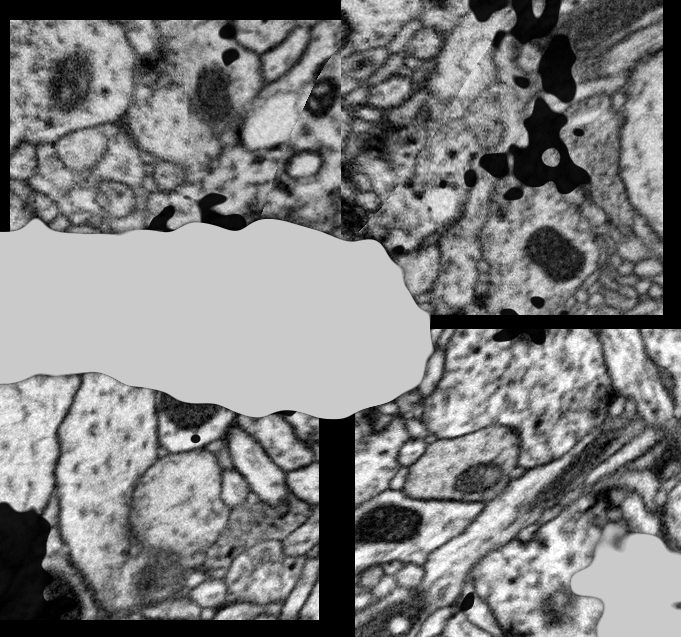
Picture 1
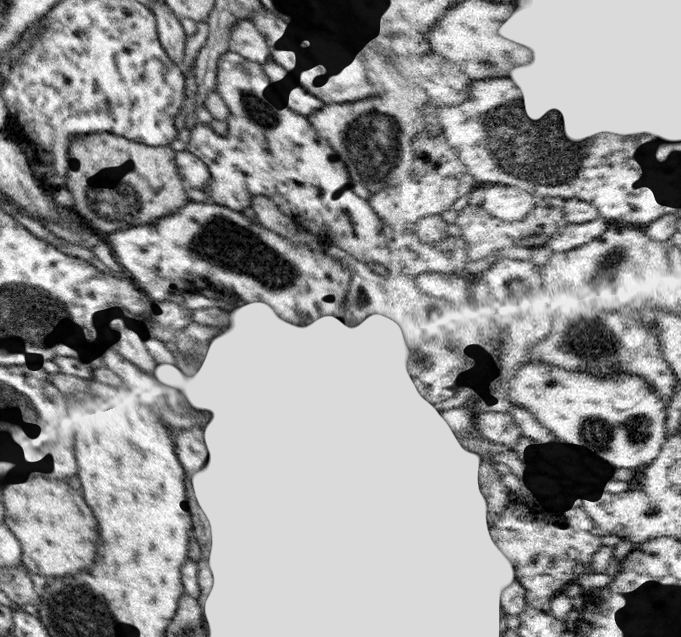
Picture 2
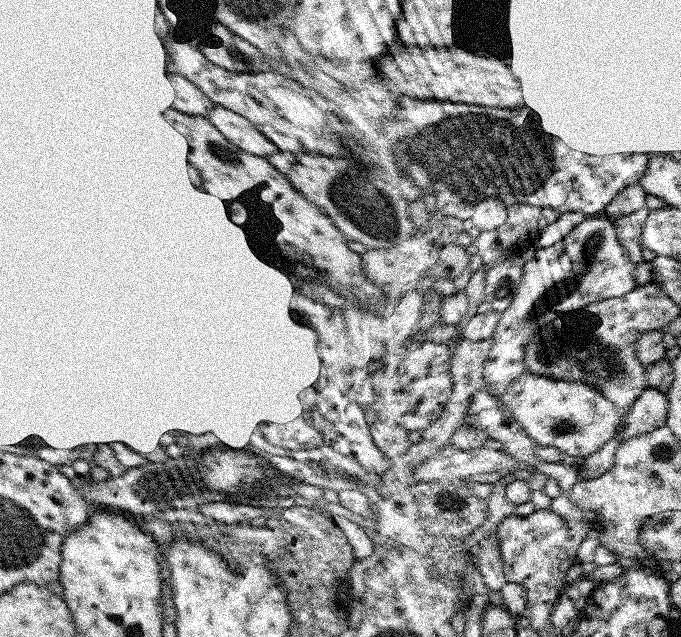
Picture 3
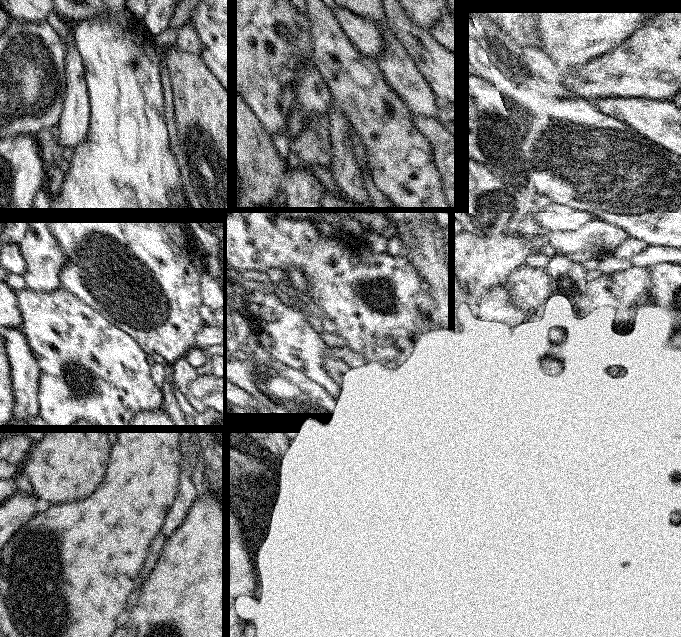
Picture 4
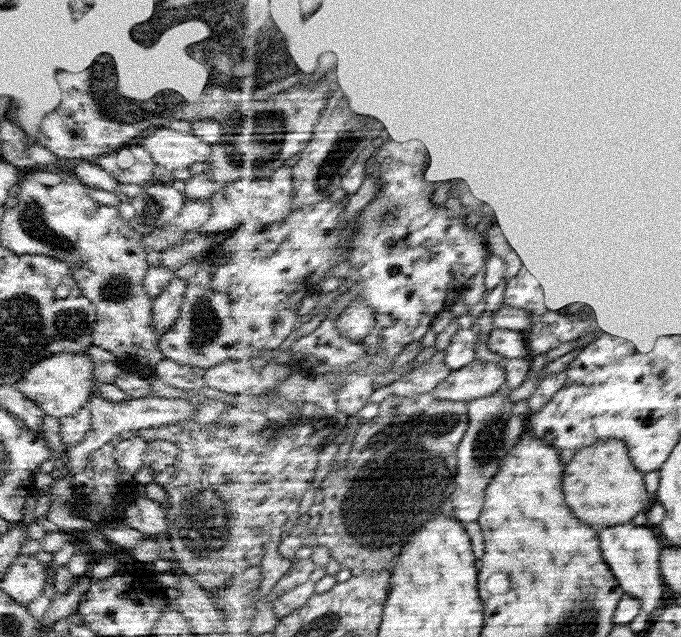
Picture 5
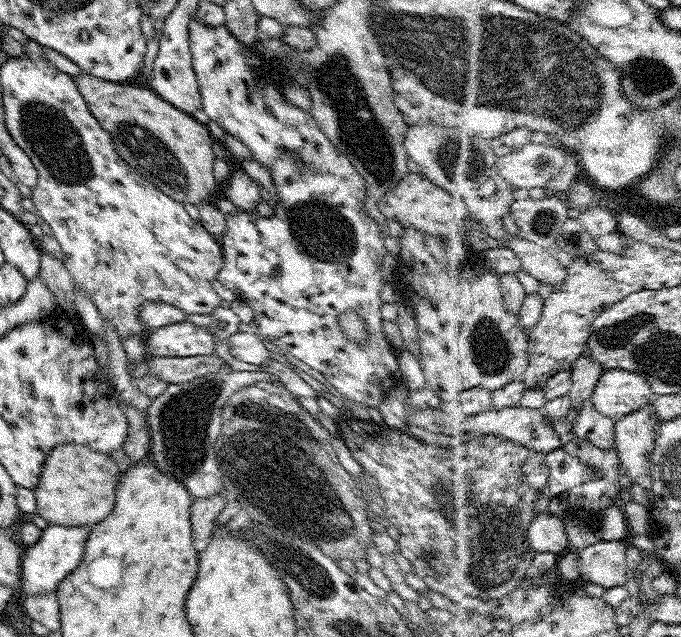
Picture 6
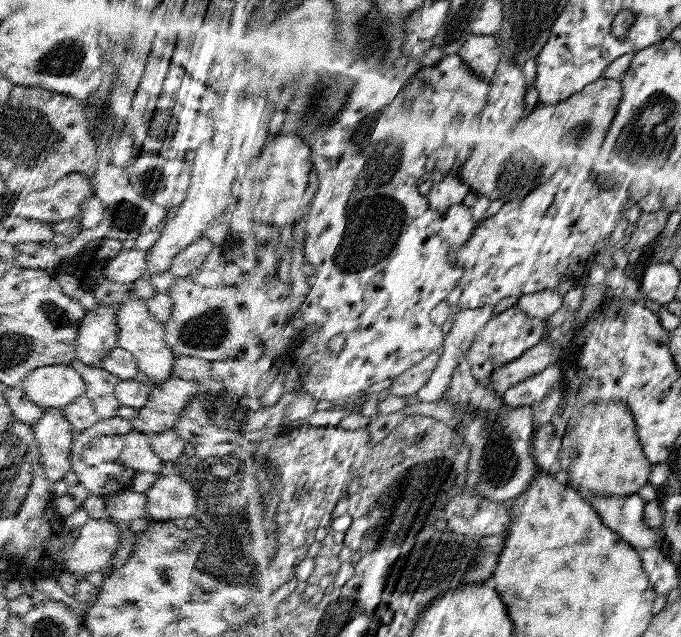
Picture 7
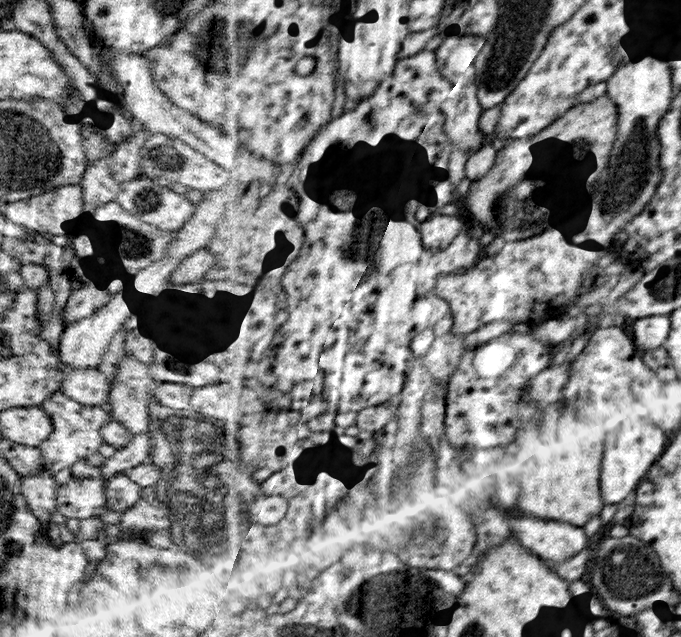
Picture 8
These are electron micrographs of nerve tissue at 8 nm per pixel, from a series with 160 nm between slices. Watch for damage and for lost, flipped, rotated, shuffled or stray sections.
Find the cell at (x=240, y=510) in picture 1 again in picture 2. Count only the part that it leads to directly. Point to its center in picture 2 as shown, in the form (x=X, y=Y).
(x=15, y=582)

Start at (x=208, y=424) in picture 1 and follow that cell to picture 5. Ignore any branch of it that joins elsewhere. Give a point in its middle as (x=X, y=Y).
(x=632, y=385)

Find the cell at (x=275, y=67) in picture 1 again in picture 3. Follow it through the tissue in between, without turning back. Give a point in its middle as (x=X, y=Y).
(x=237, y=129)

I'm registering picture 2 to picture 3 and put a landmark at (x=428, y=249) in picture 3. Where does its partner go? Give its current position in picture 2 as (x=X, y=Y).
(x=428, y=204)

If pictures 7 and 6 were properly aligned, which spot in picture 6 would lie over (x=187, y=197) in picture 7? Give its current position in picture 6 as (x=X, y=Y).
(x=510, y=223)

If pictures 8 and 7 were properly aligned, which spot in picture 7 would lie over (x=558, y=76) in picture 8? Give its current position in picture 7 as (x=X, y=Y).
(x=573, y=53)

